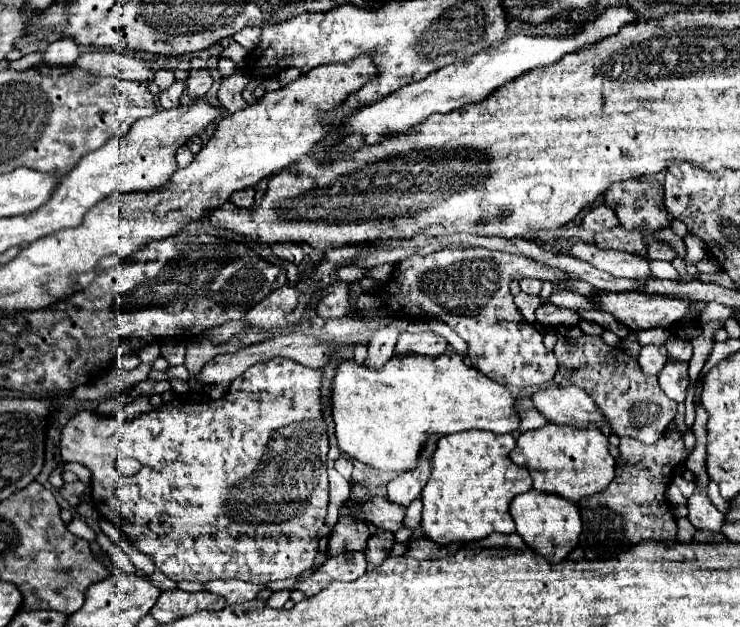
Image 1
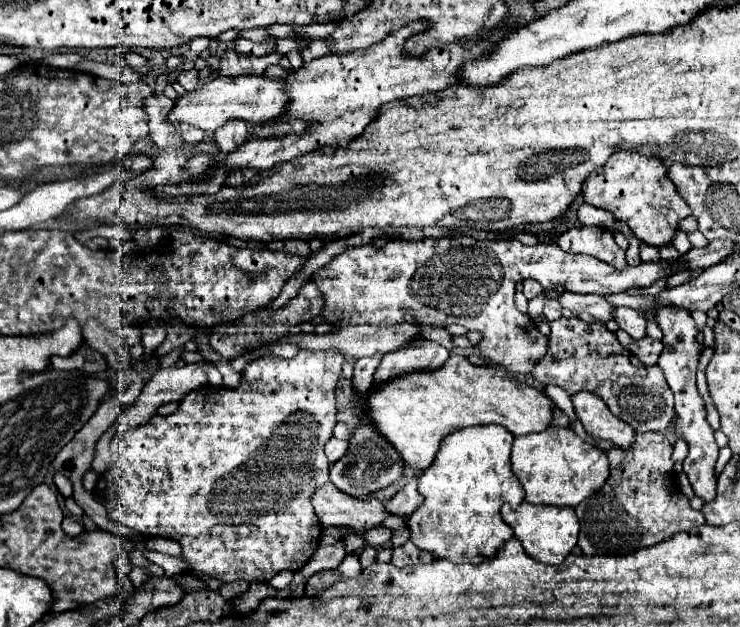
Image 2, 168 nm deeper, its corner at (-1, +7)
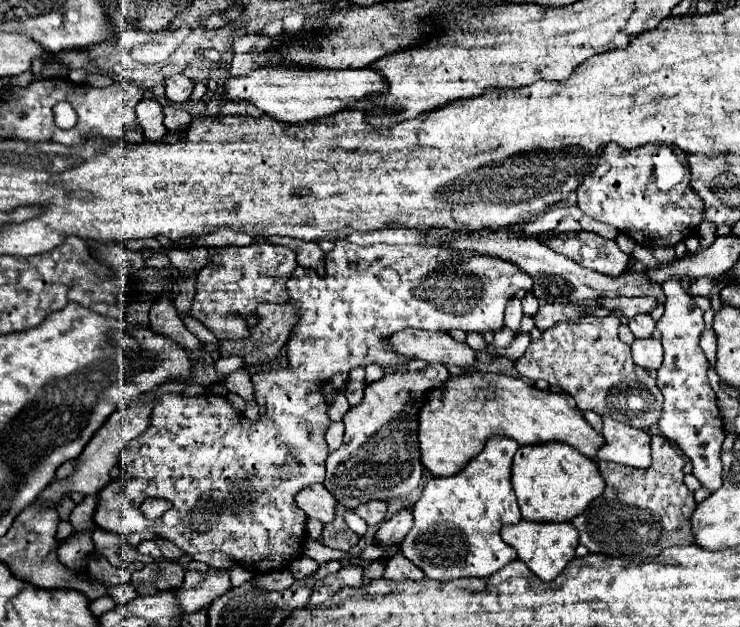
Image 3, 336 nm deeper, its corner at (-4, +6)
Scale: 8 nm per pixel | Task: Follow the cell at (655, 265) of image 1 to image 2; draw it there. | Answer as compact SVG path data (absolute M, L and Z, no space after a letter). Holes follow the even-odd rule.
M641 244L641 260L643 262L657 262L657 260L661 260L659 248L651 246L651 244Z

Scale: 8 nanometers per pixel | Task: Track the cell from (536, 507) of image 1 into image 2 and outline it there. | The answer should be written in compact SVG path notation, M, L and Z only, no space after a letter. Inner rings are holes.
M523 500L517 508L511 508L509 504L503 504L501 516L505 522L513 528L515 536L525 546L525 552L543 564L561 564L567 554L571 554L573 546L577 544L579 536L579 520L575 516L575 508L559 508L559 506L547 506L547 504L531 504Z

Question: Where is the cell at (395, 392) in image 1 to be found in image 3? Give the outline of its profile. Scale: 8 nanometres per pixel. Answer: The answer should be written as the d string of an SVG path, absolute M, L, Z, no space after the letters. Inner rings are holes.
M466 373L460 377L452 377L444 389L434 389L428 393L428 401L420 411L420 457L422 465L434 477L448 477L464 469L470 459L474 459L486 445L490 437L508 437L518 445L542 445L550 441L568 443L588 459L596 459L598 449L604 445L604 437L596 433L584 419L584 415L576 409L576 401L568 393L540 391L532 383L508 375L498 373Z

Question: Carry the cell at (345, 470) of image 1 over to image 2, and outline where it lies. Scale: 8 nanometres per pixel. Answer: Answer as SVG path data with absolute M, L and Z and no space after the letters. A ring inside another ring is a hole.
M331 438L331 440L325 444L325 454L327 454L327 458L329 458L331 464L335 464L339 458L343 458L347 450L349 450L349 442L347 442L347 440Z

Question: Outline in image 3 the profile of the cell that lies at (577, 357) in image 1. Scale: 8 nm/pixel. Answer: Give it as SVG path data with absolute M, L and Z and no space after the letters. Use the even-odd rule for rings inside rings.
M610 313L606 317L590 315L590 317L580 319L578 323L564 321L564 325L556 325L556 327L544 331L538 341L528 345L526 353L518 359L516 371L522 377L528 377L532 381L544 379L550 385L556 385L562 391L570 393L576 399L580 411L594 411L600 417L610 415L612 419L622 421L630 427L638 427L638 429L648 431L648 429L656 427L656 421L660 417L660 409L662 409L664 399L662 399L660 389L656 387L656 381L648 375L648 371L640 369L632 361L630 347L618 339L618 325L620 325L620 321L614 313Z

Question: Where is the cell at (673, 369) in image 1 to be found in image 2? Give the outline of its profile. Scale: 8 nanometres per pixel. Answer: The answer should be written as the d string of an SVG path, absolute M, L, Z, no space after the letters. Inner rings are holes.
M663 308L657 312L657 324L663 330L663 354L659 356L659 368L665 374L665 380L669 388L675 394L675 414L677 414L677 424L675 432L687 440L689 444L689 454L683 462L683 472L687 474L695 496L699 496L703 502L713 502L715 500L715 460L719 454L719 448L713 438L713 430L705 420L705 402L697 390L695 384L695 372L699 364L699 354L701 354L701 344L697 342L697 328L687 310L671 310Z

